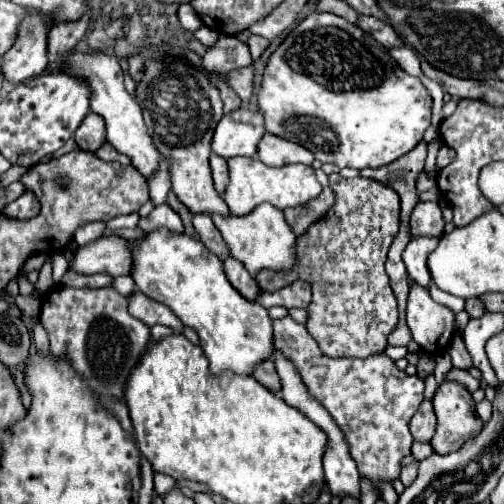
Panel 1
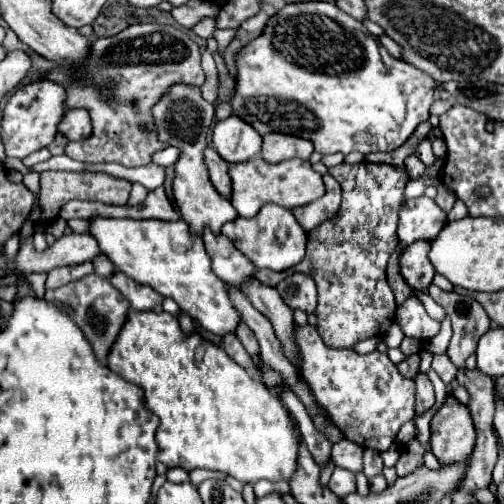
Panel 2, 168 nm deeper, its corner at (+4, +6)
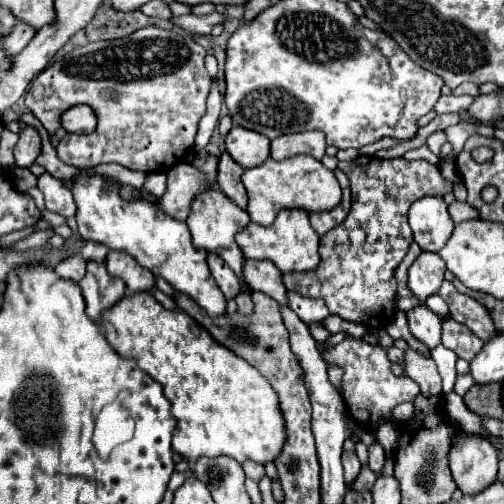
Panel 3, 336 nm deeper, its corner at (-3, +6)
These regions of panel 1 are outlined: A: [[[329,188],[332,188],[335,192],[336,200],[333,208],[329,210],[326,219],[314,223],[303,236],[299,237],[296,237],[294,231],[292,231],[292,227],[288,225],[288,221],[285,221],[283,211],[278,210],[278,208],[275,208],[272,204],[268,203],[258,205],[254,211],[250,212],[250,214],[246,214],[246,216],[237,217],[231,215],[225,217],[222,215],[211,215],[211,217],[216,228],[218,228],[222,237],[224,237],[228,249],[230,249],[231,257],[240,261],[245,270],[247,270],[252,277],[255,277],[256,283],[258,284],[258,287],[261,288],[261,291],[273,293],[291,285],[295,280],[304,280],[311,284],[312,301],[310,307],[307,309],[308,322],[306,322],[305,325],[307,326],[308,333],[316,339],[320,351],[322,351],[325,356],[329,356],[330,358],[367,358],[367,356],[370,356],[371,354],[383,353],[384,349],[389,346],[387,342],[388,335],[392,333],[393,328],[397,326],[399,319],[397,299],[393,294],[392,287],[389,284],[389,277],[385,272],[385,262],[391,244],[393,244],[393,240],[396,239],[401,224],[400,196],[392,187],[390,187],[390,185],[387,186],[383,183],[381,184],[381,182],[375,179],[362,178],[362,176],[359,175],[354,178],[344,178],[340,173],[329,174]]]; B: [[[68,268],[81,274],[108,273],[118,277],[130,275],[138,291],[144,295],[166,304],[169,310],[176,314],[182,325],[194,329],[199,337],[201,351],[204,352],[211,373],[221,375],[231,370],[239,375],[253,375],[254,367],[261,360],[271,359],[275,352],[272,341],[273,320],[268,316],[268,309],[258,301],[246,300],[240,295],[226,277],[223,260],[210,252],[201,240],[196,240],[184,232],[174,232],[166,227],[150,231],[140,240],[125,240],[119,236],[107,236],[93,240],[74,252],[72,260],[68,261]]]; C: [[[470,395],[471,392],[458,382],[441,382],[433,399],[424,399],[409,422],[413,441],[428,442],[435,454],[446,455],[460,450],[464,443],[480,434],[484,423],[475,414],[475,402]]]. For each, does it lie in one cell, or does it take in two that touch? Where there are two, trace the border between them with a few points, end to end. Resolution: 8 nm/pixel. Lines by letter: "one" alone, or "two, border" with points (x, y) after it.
A: two, border (297, 237), (295, 241), (296, 259), (289, 269), (274, 270), (264, 268), (255, 277)
B: two, border (127, 241), (131, 256), (130, 274)
C: two, border (432, 399), (436, 424), (430, 442)

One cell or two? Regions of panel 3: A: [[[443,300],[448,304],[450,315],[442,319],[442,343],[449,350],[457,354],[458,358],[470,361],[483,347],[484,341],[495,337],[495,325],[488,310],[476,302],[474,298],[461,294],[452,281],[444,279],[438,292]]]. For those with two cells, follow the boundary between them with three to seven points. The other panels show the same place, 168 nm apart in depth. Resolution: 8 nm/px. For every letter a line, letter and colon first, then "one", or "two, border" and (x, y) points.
A: two, border (448, 316), (466, 325), (483, 341)

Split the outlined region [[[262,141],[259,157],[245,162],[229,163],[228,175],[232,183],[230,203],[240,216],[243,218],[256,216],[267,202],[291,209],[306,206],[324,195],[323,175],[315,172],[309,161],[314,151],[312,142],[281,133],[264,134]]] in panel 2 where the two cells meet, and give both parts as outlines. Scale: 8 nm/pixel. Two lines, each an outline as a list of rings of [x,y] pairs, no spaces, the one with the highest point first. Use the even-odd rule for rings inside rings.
[[[269,133],[262,135],[262,148],[259,157],[276,164],[290,158],[309,160],[314,151],[312,142],[289,134]]]
[[[255,157],[245,162],[229,163],[228,175],[232,183],[230,203],[243,218],[256,216],[267,202],[287,209],[306,206],[325,193],[323,175],[315,172],[312,166],[309,160],[301,160],[301,158],[290,158],[276,164],[267,162],[262,157]]]

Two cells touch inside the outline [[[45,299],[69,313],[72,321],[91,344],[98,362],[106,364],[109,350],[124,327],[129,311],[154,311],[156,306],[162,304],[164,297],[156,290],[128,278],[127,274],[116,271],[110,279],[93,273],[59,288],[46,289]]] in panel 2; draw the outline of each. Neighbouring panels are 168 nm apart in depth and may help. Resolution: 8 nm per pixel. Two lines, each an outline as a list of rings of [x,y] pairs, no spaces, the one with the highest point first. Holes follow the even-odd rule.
[[[116,271],[116,274],[113,274],[109,280],[122,293],[122,296],[128,300],[131,311],[154,311],[156,306],[162,304],[162,300],[164,300],[164,297],[156,290],[135,282],[123,272]]]
[[[96,273],[59,286],[56,289],[46,289],[45,299],[48,303],[59,305],[64,312],[69,313],[72,321],[82,330],[84,337],[91,344],[92,350],[101,363],[107,363],[109,350],[116,342],[120,330],[124,327],[131,305],[122,293],[112,285],[109,279]]]

